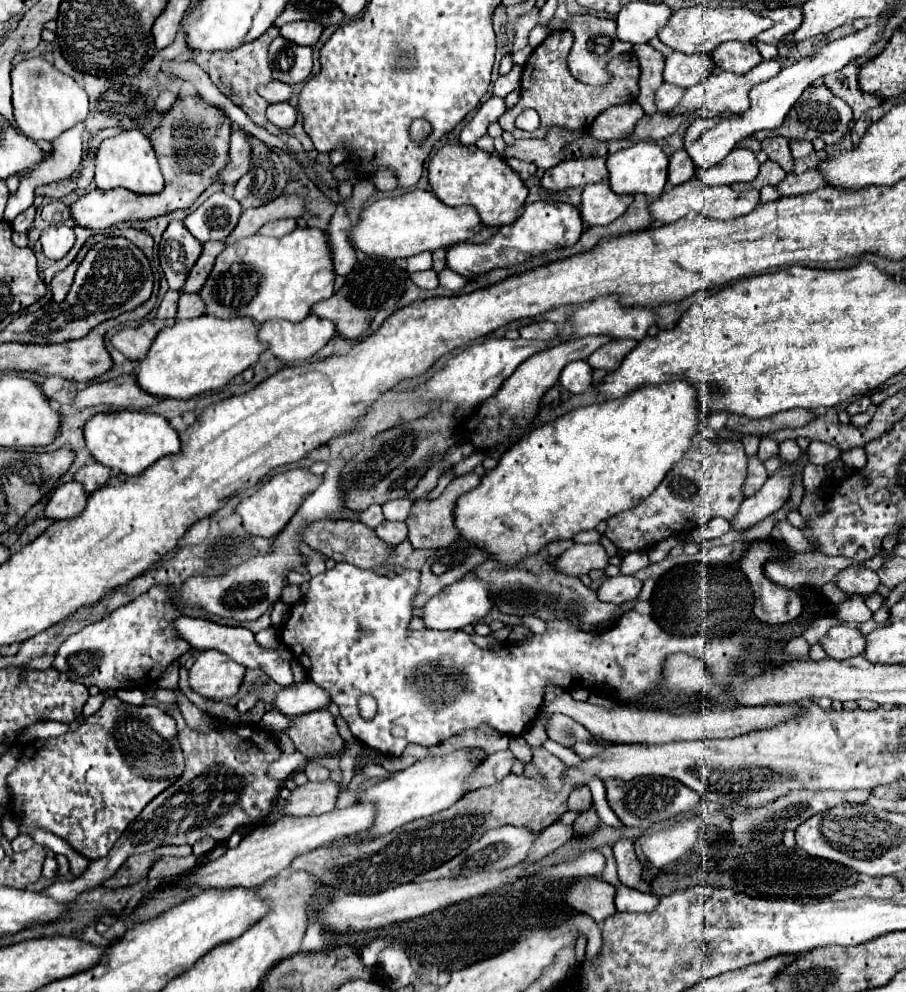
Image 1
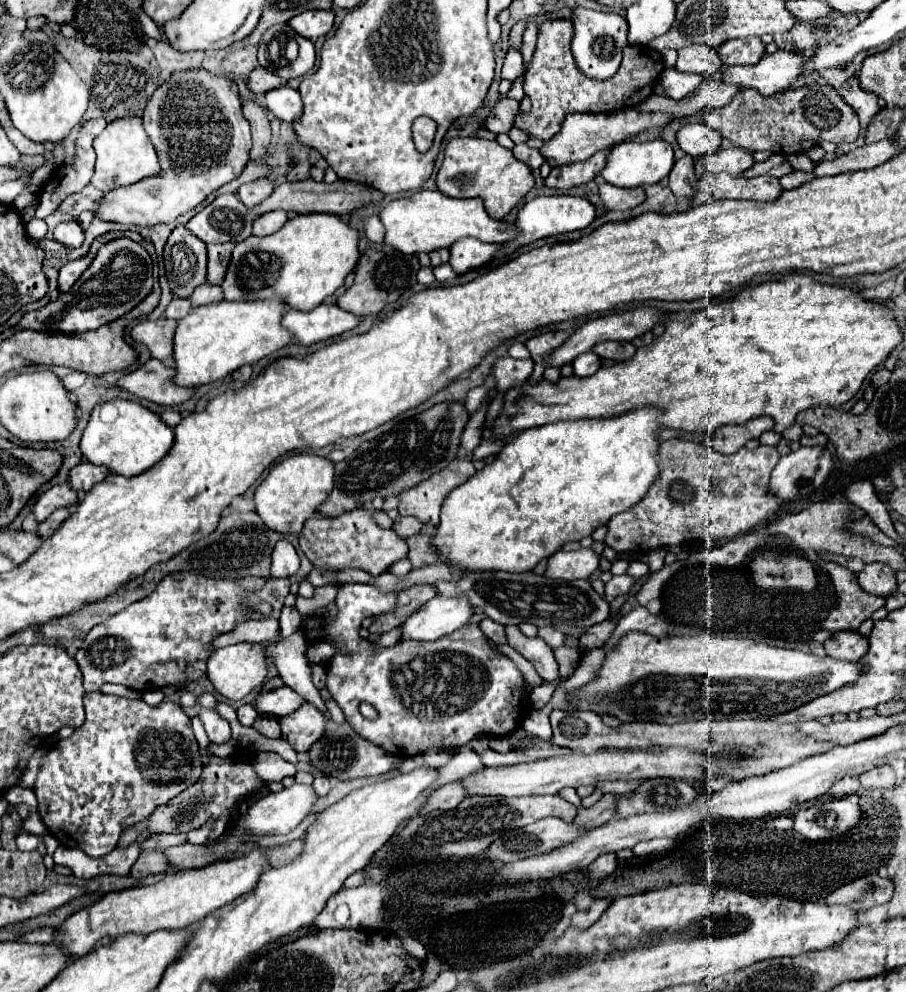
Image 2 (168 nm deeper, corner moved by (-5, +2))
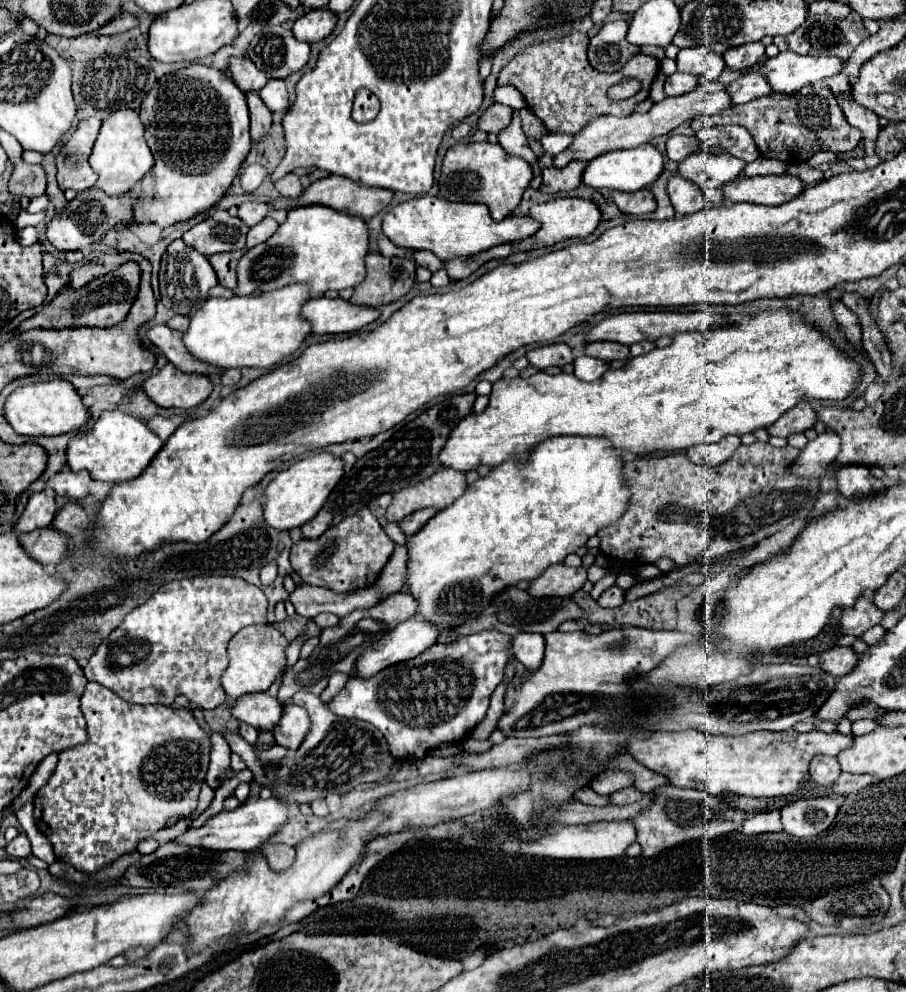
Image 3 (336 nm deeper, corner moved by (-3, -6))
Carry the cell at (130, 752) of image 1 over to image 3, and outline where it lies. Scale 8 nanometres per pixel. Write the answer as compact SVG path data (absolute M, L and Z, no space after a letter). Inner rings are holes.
M87 683L81 695L81 711L87 721L87 741L59 753L59 763L47 785L35 795L35 823L51 841L55 857L81 873L95 873L159 831L173 815L189 817L199 799L201 783L209 767L209 735L187 709L163 705L131 705L99 683Z

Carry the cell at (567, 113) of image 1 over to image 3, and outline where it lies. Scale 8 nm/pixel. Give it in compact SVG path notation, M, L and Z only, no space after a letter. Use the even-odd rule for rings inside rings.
M573 31L561 39L529 45L517 53L499 73L499 85L517 87L525 97L527 107L543 121L549 133L575 135L585 123L589 123L589 119L599 115L627 117L635 111L637 103L643 103L649 97L651 83L659 71L659 61L655 57L637 53L617 73L597 73L587 61L587 43L589 37L585 33ZM623 79L641 81L641 91L623 101L609 99L609 87L621 83Z

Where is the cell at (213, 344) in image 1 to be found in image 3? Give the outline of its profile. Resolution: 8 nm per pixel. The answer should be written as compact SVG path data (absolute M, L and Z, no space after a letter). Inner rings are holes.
M289 285L263 295L209 299L191 315L189 329L183 333L183 343L195 359L223 371L243 367L269 369L287 355L295 353L309 335L309 323L299 317L307 299L307 285Z

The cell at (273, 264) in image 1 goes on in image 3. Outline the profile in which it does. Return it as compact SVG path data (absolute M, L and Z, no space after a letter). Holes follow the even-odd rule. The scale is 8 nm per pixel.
M311 205L311 207L297 207L291 209L287 215L287 221L279 225L277 233L269 237L265 243L255 245L249 249L237 265L237 281L235 295L257 295L257 293L269 293L293 283L309 285L311 299L323 297L327 291L341 291L347 287L357 287L365 277L365 255L369 247L369 233L365 223L359 217L351 217L347 213L339 213L335 209L323 207L323 205Z

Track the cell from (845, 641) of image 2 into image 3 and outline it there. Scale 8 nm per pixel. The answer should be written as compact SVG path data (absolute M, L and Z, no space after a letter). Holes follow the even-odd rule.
M833 647L821 653L819 665L835 677L843 677L857 665L857 653L851 647Z

